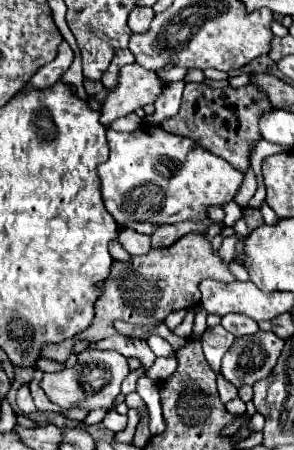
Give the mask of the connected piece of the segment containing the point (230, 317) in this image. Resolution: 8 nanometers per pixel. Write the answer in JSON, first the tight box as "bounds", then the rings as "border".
{"bounds":[222,313,258,337],"border":[[[228,313],[222,317],[222,327],[230,331],[234,337],[244,337],[244,335],[254,335],[258,331],[258,323],[252,321],[248,315],[240,313]]]}

